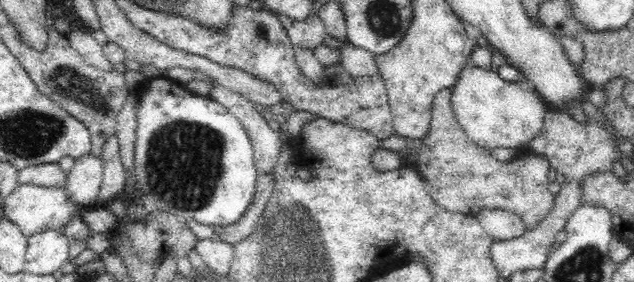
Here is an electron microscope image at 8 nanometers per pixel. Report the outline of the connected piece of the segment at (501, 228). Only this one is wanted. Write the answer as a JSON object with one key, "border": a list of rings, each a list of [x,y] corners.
{"border":[[[481,208],[475,214],[475,218],[483,224],[485,232],[493,238],[493,242],[515,240],[515,238],[523,236],[529,230],[519,216],[515,216],[513,212],[505,212],[505,210]]]}

